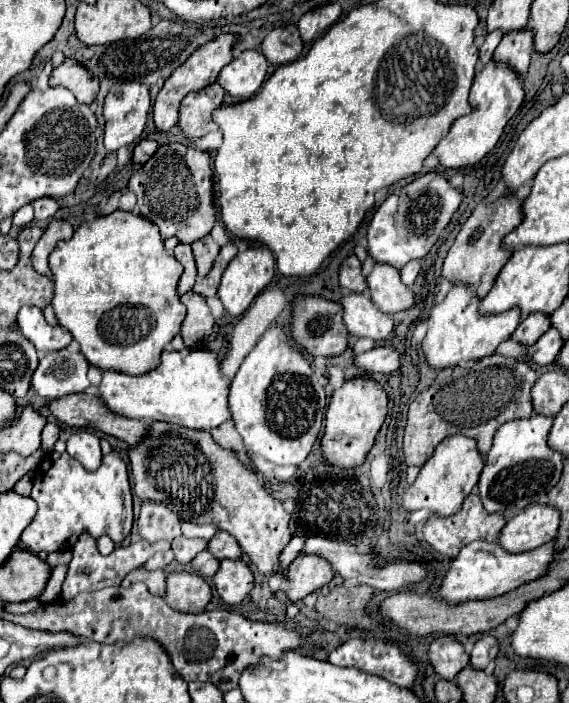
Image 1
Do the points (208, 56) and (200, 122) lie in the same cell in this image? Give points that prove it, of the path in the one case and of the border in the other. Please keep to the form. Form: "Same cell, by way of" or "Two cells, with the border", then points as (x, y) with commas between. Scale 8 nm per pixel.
Two cells, with the border (178, 123), (179, 107), (182, 100), (189, 93), (197, 92), (217, 81)

